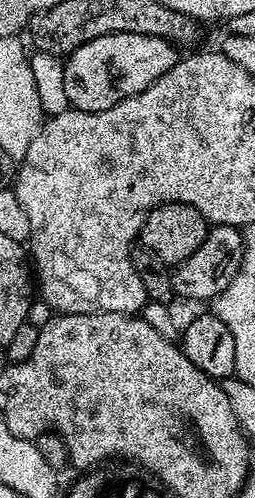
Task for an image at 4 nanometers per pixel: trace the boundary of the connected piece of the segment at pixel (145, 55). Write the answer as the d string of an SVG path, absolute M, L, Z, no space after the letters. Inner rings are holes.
M107 34L82 44L64 62L68 104L82 112L102 112L122 100L150 88L158 76L170 72L178 61L177 47L166 38L145 34Z

